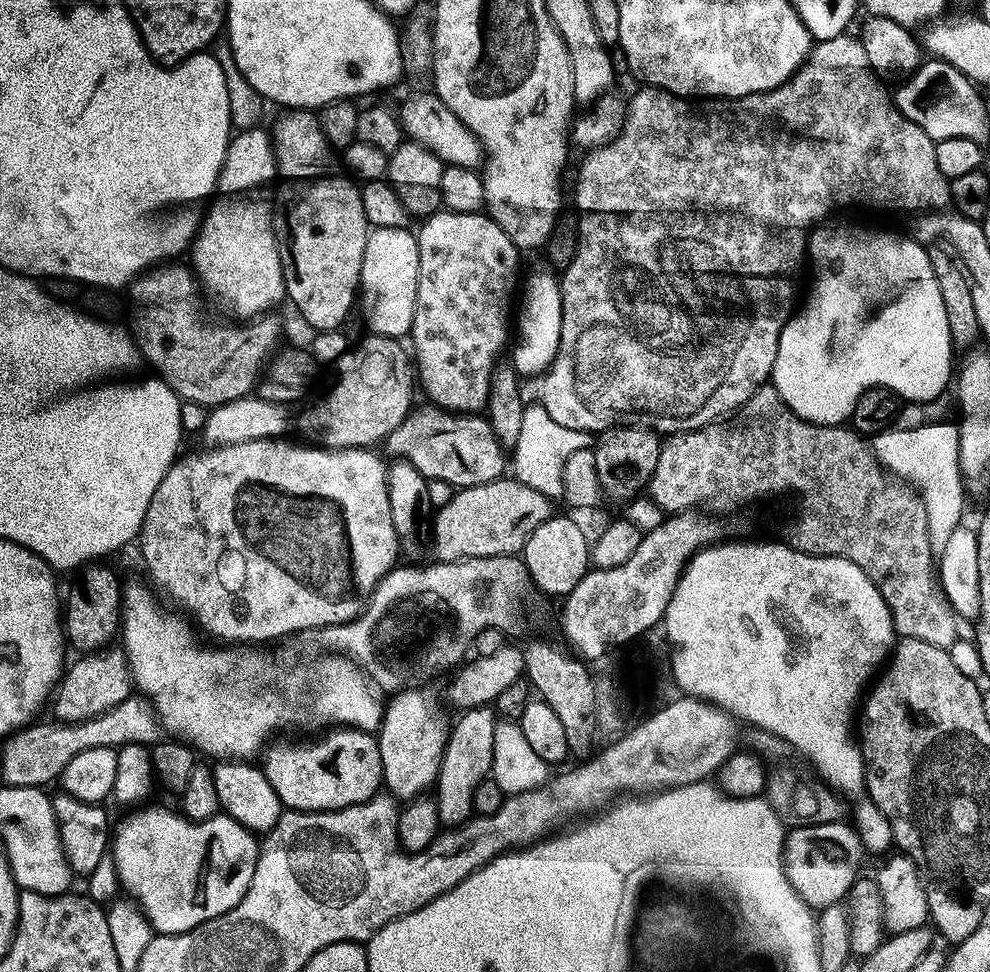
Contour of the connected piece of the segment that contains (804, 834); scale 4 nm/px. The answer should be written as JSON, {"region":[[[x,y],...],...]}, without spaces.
{"region":[[[848,823],[808,824],[805,828],[788,828],[784,837],[784,873],[802,898],[813,910],[840,904],[847,897],[850,886],[861,875],[859,836]]]}

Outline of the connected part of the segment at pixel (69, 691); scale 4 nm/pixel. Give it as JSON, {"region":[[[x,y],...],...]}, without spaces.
{"region":[[[108,646],[101,651],[81,655],[67,665],[66,671],[60,677],[60,683],[54,692],[54,704],[56,700],[55,719],[61,724],[77,724],[83,720],[89,720],[95,716],[101,716],[106,710],[121,704],[123,700],[133,695],[134,685],[132,675],[128,672],[128,660],[124,657],[123,647]]]}

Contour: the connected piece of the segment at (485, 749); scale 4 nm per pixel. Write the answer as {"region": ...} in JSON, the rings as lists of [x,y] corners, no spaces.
{"region":[[[491,707],[469,708],[460,721],[451,725],[448,745],[444,747],[444,757],[440,763],[440,773],[434,785],[434,799],[438,806],[440,823],[455,826],[464,823],[473,815],[472,795],[479,784],[489,779],[492,771],[494,748],[498,745],[495,728],[498,716]]]}

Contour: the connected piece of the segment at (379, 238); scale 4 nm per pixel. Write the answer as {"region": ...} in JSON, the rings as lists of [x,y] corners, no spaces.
{"region":[[[372,228],[368,234],[366,250],[362,258],[362,270],[360,271],[359,291],[362,293],[362,304],[364,300],[364,316],[368,319],[368,324],[373,333],[378,336],[394,336],[404,338],[412,331],[412,319],[414,318],[414,306],[416,305],[416,291],[418,290],[418,242],[415,235],[408,228]]]}

